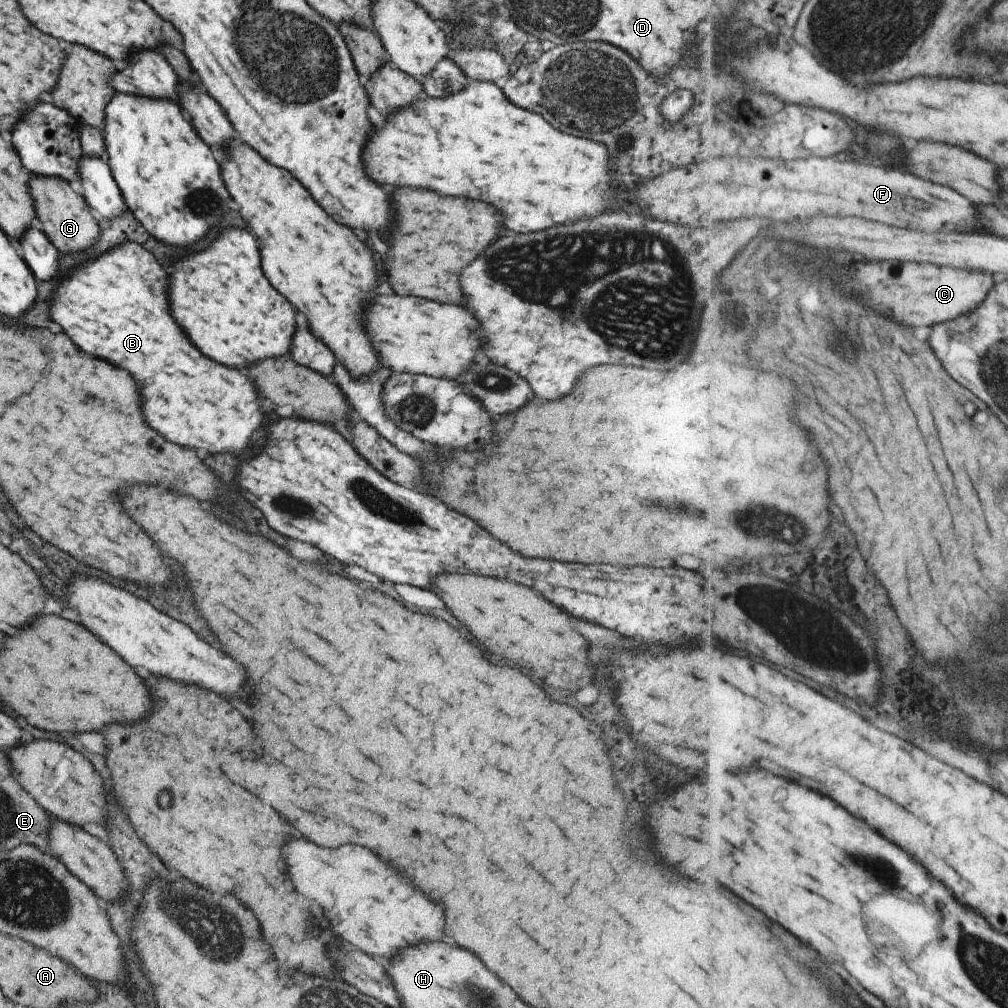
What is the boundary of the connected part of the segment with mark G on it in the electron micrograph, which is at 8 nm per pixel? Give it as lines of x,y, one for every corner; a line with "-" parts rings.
33,176
29,181
29,196
33,198
35,217
41,224
41,232
61,254
81,252
93,248
99,240
97,217
76,188
61,178

